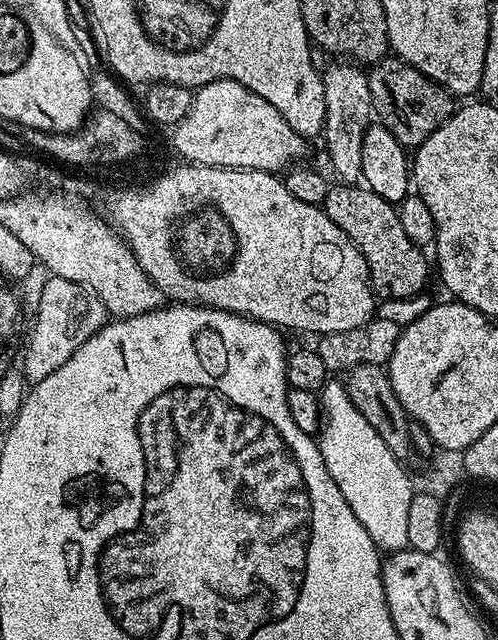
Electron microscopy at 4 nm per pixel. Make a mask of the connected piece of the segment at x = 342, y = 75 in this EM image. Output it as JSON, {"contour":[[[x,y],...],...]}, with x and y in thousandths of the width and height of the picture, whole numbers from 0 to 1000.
{"contour":[[[681,94],[659,109],[647,111],[649,136],[653,138],[653,194],[645,211],[657,220],[657,247],[673,264],[683,286],[713,288],[729,277],[725,263],[725,231],[733,219],[737,198],[747,195],[749,173],[741,125],[719,102],[695,94]]]}

